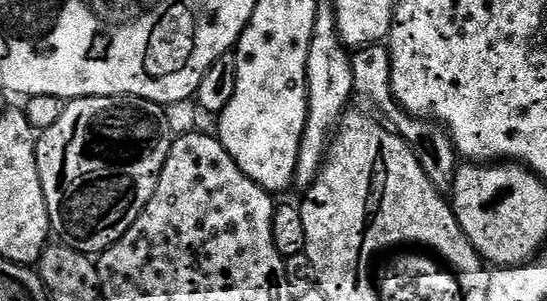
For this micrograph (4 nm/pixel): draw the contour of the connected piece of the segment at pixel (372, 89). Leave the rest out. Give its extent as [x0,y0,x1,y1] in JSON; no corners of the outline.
[350,43,460,193]

